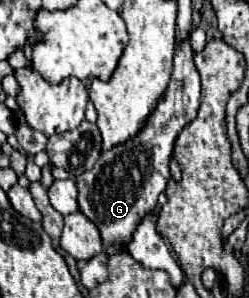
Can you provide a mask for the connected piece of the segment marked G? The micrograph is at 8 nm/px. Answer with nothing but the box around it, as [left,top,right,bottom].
[76,41,200,245]

